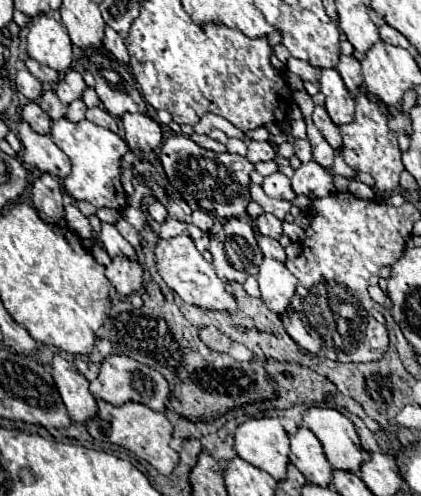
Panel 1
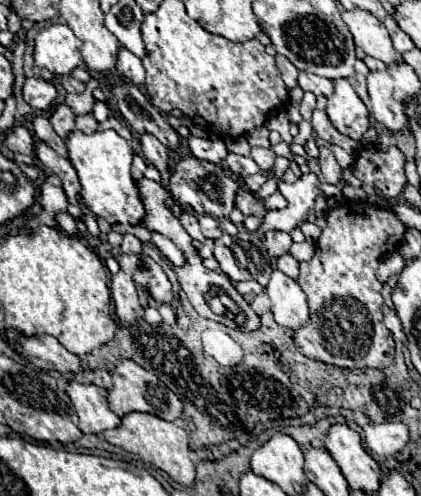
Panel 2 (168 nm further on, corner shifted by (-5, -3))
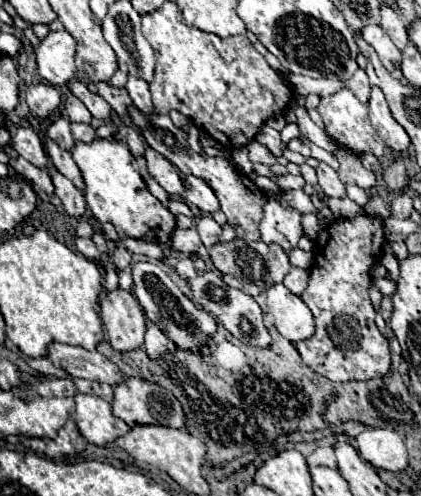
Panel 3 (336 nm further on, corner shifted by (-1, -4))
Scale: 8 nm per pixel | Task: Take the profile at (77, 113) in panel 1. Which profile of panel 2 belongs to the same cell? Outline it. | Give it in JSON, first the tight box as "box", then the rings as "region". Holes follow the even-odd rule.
{"box":[75,115,99,133],"region":[[[81,115],[81,117],[75,117],[75,123],[77,123],[77,129],[79,131],[83,131],[83,133],[95,133],[97,131],[97,127],[99,127],[99,123],[95,121],[95,117],[93,115]]]}

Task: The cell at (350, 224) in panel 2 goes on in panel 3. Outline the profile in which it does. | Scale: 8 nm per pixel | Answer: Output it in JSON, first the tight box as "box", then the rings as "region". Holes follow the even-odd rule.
{"box":[297,214,391,382],"region":[[[367,214],[355,216],[351,220],[341,218],[329,224],[317,240],[313,242],[313,254],[315,260],[321,264],[313,264],[309,272],[309,284],[305,292],[301,294],[303,302],[309,306],[309,310],[315,316],[315,334],[309,340],[303,340],[297,344],[297,350],[303,358],[303,362],[315,370],[317,374],[333,380],[333,382],[345,382],[345,380],[369,380],[369,378],[381,378],[389,372],[391,358],[389,358],[389,342],[379,332],[375,324],[375,308],[369,298],[369,286],[371,286],[371,268],[377,264],[383,256],[385,246],[385,232],[383,232],[383,218],[373,218]]]}

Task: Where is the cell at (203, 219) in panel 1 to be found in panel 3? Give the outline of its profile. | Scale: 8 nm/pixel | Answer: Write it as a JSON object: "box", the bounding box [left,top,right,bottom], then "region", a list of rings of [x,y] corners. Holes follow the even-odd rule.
{"box":[195,216,221,248],"region":[[[201,216],[195,224],[199,236],[201,236],[201,242],[205,248],[211,248],[213,244],[219,242],[219,236],[221,236],[221,226],[211,218],[211,216]]]}

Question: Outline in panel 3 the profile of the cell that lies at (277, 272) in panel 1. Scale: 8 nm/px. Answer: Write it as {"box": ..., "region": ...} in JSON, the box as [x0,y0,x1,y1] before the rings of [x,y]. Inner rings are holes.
{"box":[267,284,315,340],"region":[[[273,284],[267,288],[267,306],[275,318],[275,328],[287,340],[307,340],[315,332],[311,310],[285,284]]]}

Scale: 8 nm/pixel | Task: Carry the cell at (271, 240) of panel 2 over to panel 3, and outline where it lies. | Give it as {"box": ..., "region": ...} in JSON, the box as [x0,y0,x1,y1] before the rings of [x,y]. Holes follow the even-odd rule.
{"box":[267,244,291,282],"region":[[[271,244],[269,246],[269,260],[267,260],[267,270],[269,270],[271,280],[273,282],[281,282],[283,274],[287,274],[289,268],[291,268],[291,264],[289,264],[287,252],[281,246]]]}

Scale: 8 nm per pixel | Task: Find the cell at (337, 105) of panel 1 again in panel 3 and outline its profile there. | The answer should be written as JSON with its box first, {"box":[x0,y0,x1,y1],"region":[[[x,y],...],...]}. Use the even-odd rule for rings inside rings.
{"box":[317,88,385,156],"region":[[[341,88],[339,92],[335,92],[335,94],[327,96],[327,98],[321,98],[321,102],[317,106],[317,112],[323,118],[327,134],[339,146],[345,146],[347,150],[351,150],[355,154],[359,154],[359,152],[371,152],[375,156],[383,156],[385,142],[379,138],[377,130],[371,126],[369,116],[367,116],[367,106],[363,102],[359,102],[357,96],[349,88]]]}

